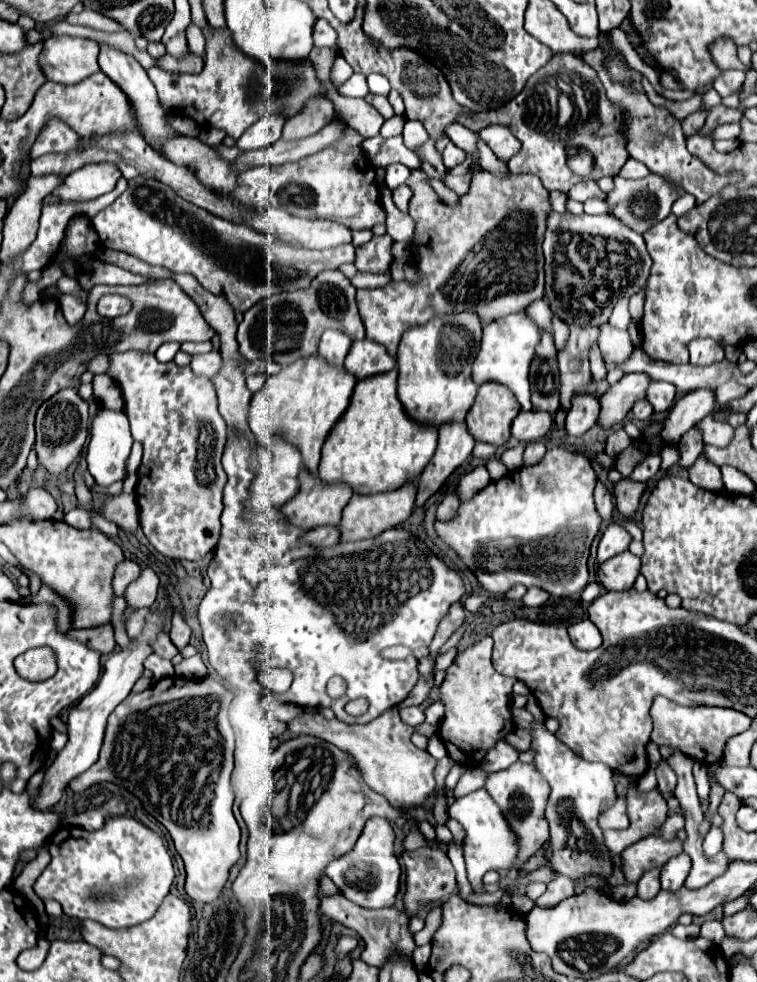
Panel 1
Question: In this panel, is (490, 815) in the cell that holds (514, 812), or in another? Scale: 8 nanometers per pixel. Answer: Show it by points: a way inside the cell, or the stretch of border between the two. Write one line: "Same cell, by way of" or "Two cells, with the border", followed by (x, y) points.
Two cells, with the border (485, 787), (503, 811), (513, 832), (519, 837), (520, 852), (515, 860), (514, 868)

